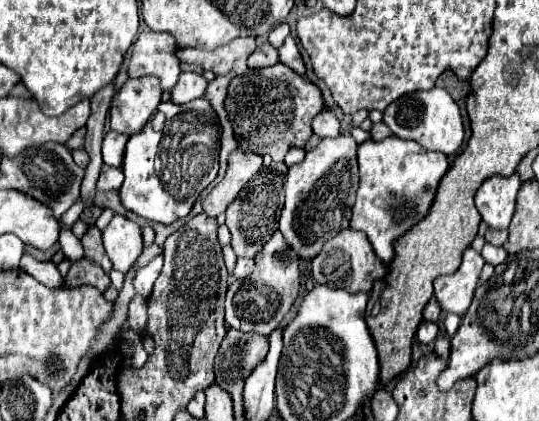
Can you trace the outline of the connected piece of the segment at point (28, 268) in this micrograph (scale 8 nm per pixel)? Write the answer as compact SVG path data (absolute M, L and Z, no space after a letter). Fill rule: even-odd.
M25 253L21 259L21 269L47 287L63 287L63 277L53 261L37 261Z

